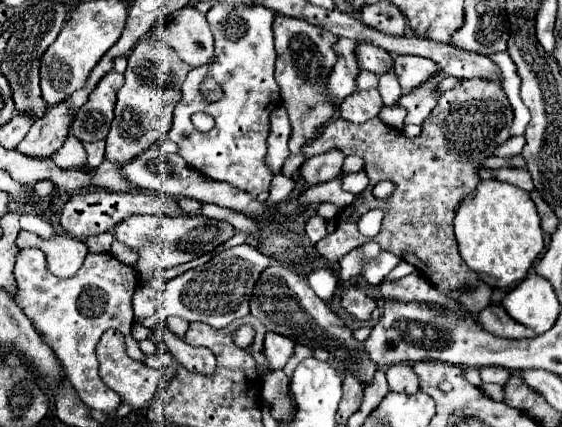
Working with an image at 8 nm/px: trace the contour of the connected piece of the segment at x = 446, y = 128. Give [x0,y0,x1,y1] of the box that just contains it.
[302,78,514,314]

